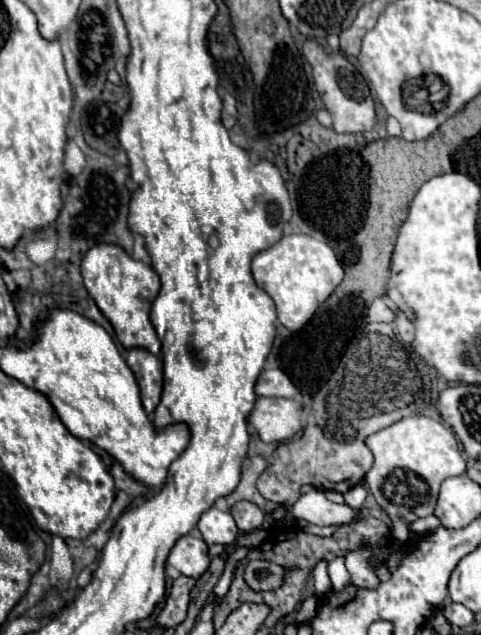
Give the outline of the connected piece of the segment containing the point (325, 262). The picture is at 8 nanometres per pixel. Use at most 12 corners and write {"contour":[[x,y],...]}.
{"contour":[[285,235],[253,279],[297,331],[341,283],[327,243]]}

